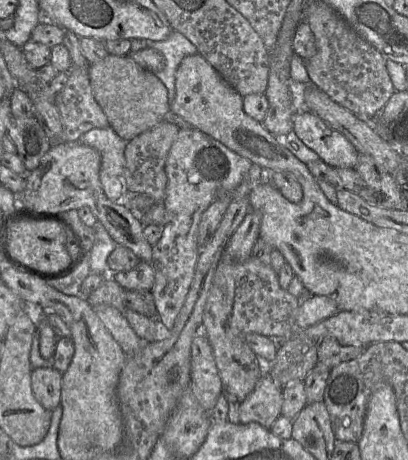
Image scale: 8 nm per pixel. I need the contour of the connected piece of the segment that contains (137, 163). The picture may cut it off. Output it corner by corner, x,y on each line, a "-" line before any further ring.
163,121
128,141
125,148
124,177
128,194
147,194
153,199
152,206
140,220
143,225
164,226
170,221
170,214
167,213
165,208
165,190
168,181
165,166
169,150
179,131
178,126

